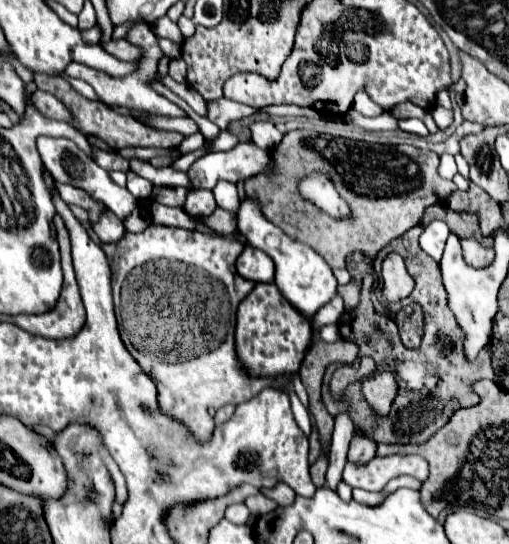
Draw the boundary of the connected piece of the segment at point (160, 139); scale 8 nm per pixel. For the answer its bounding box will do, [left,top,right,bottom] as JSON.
[33,74,183,150]

